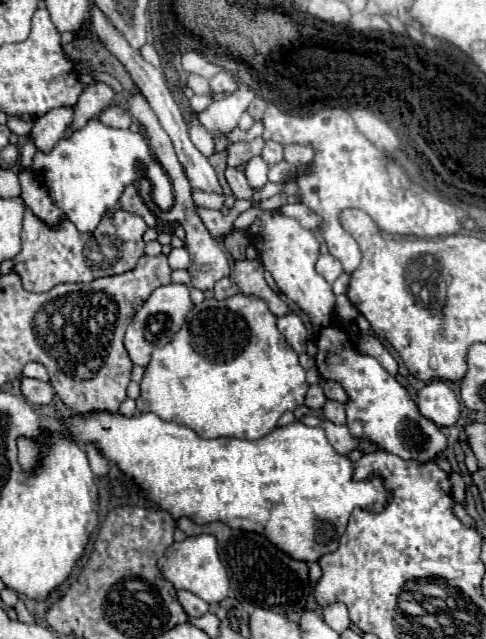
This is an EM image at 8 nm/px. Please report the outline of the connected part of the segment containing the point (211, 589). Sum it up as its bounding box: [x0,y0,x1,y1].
[158,534,230,604]

